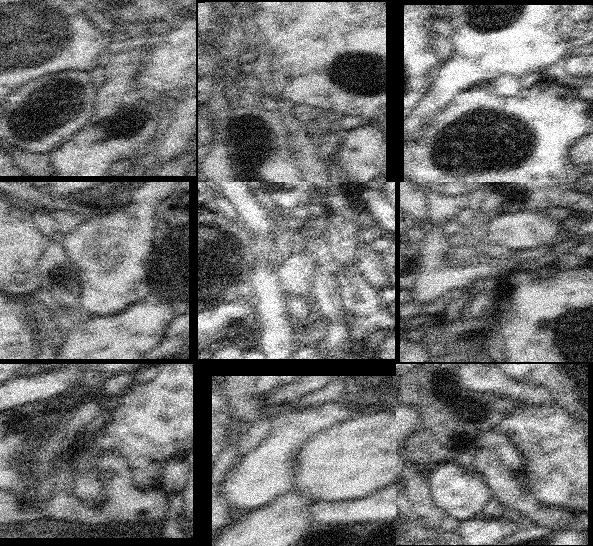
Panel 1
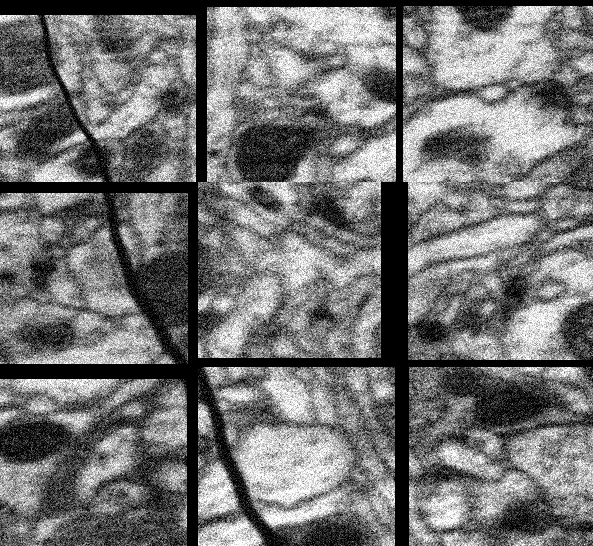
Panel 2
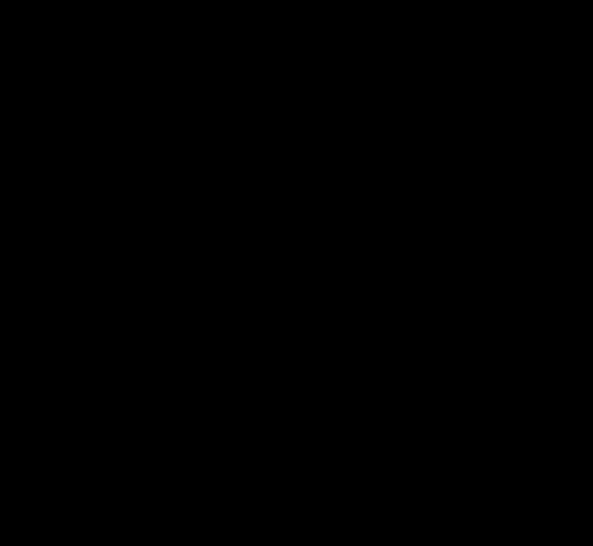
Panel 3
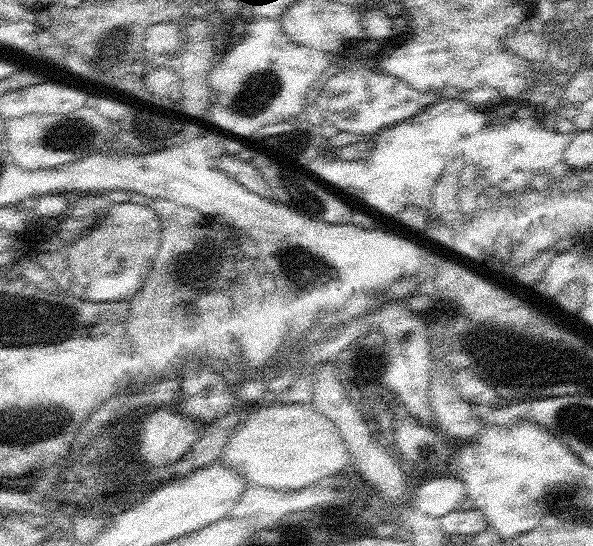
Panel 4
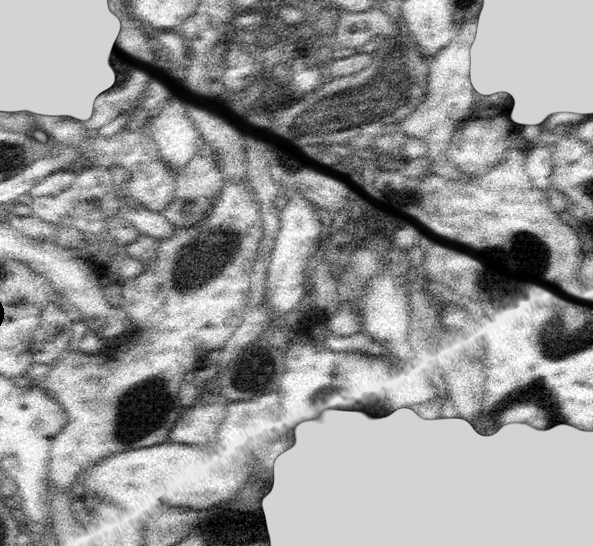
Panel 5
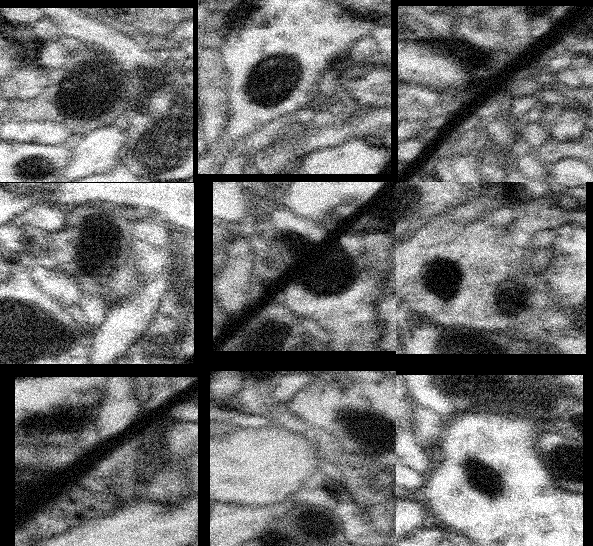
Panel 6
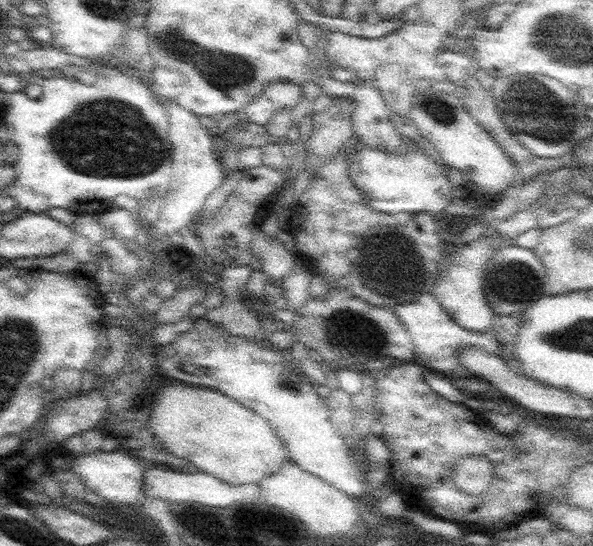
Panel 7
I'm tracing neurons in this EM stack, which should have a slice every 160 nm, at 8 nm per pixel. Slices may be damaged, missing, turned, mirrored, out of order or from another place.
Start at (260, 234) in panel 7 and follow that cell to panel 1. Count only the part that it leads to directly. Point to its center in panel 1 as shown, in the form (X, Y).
(297, 275)

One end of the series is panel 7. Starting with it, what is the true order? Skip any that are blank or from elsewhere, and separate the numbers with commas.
7, 1, 2, 4, 6, 5

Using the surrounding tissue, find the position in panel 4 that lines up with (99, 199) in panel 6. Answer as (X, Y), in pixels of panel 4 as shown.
(97, 178)

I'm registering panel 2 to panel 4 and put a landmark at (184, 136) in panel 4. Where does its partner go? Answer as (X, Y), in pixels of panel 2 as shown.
(167, 169)

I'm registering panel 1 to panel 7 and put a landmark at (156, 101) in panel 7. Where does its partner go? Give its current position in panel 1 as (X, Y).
(445, 105)

